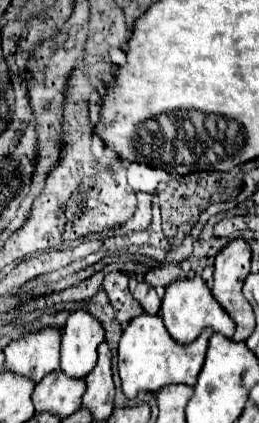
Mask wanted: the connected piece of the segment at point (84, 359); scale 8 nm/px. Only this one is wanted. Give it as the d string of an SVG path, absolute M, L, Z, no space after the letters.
M79 309L69 315L63 327L61 371L69 377L87 377L97 363L97 345L105 339L99 319Z

